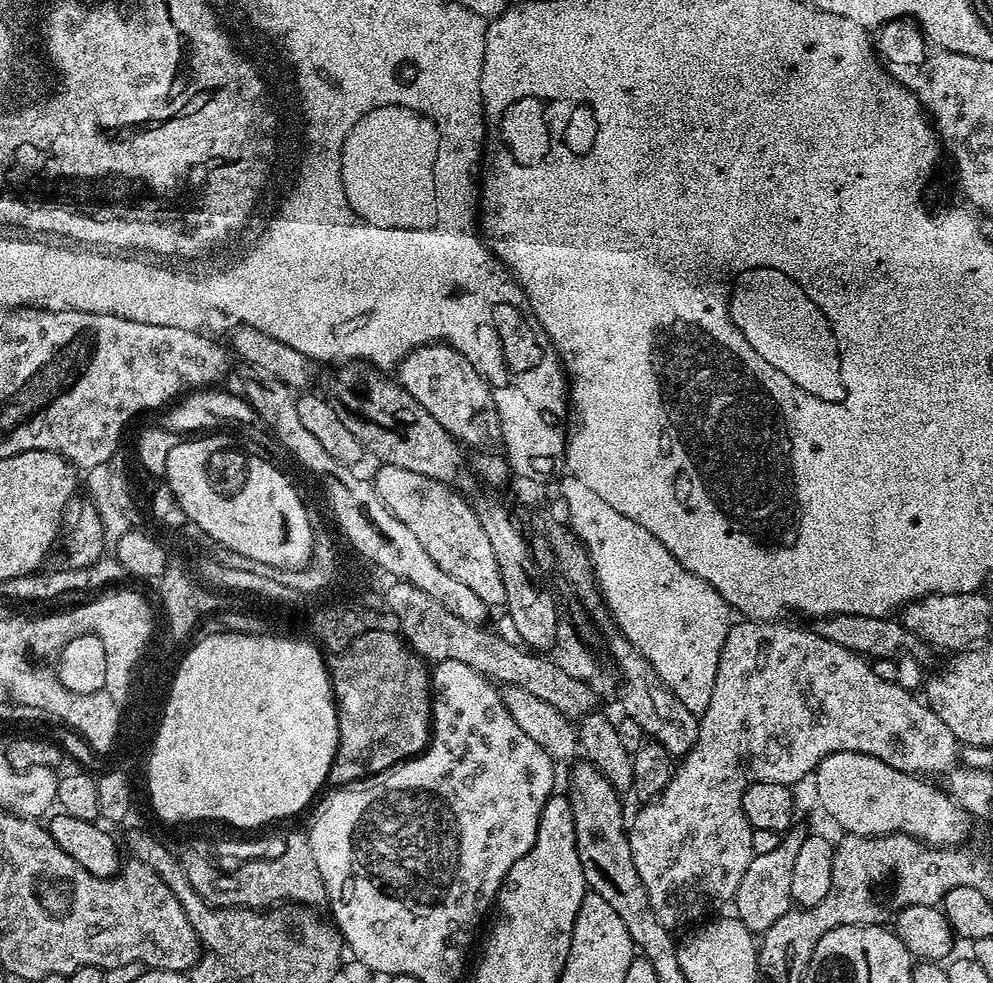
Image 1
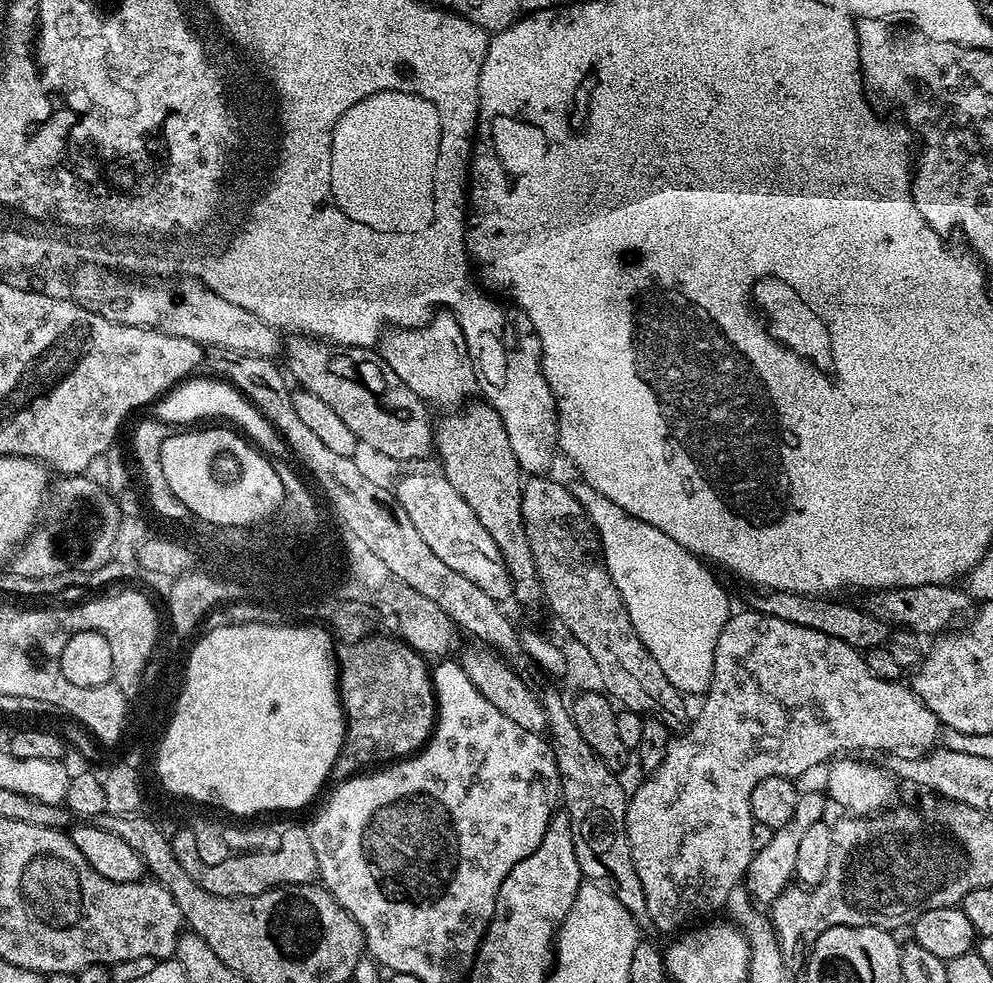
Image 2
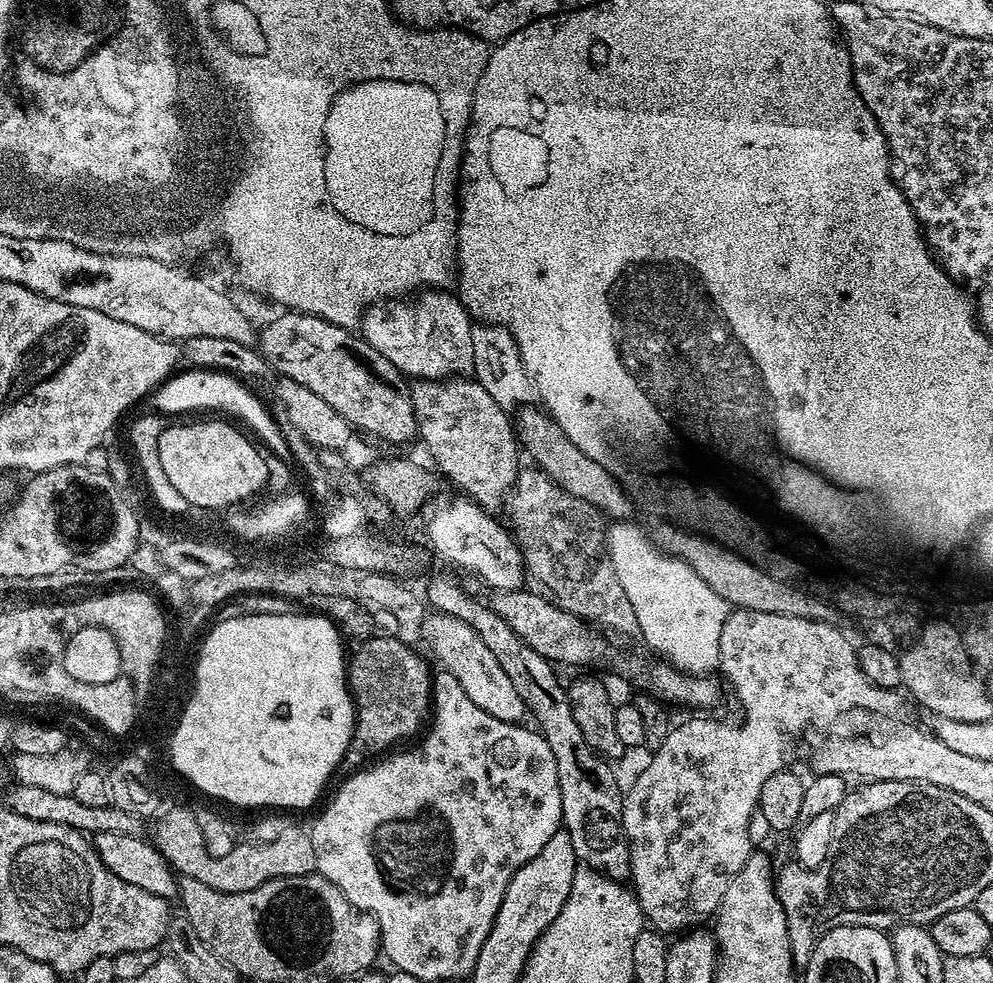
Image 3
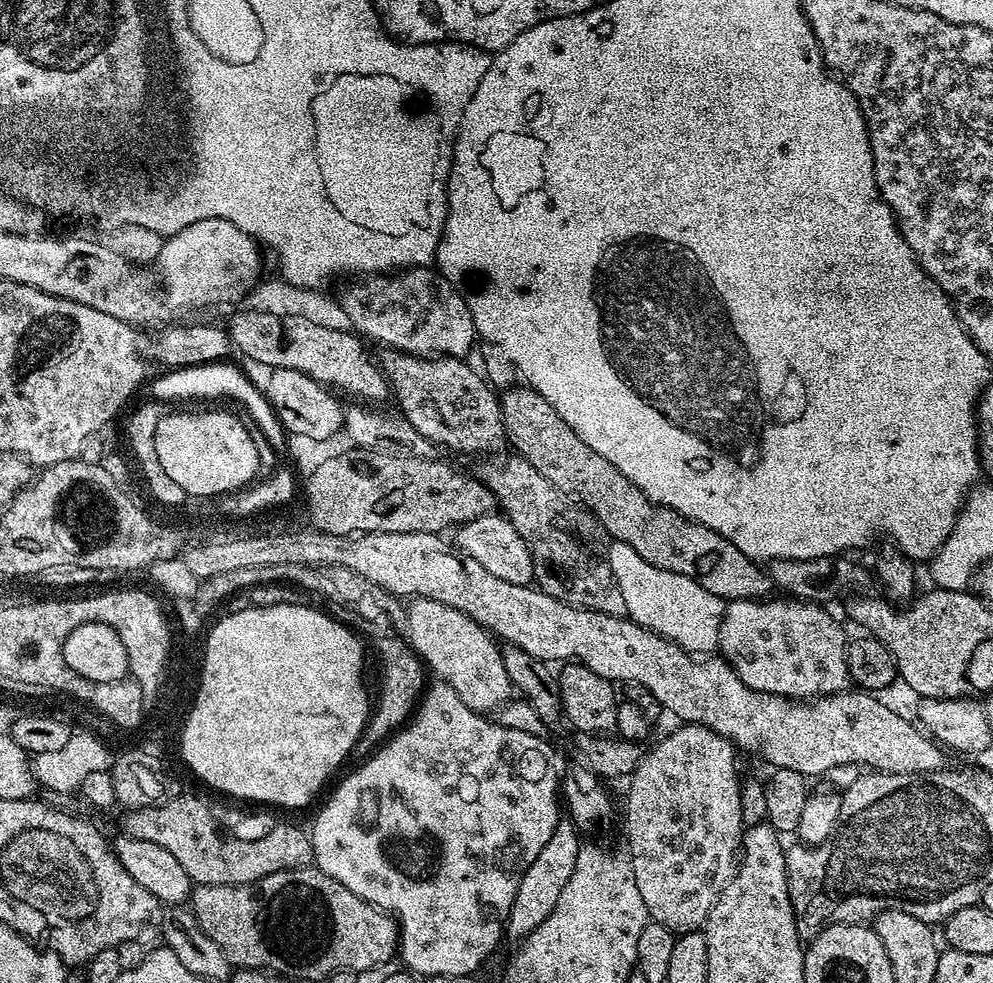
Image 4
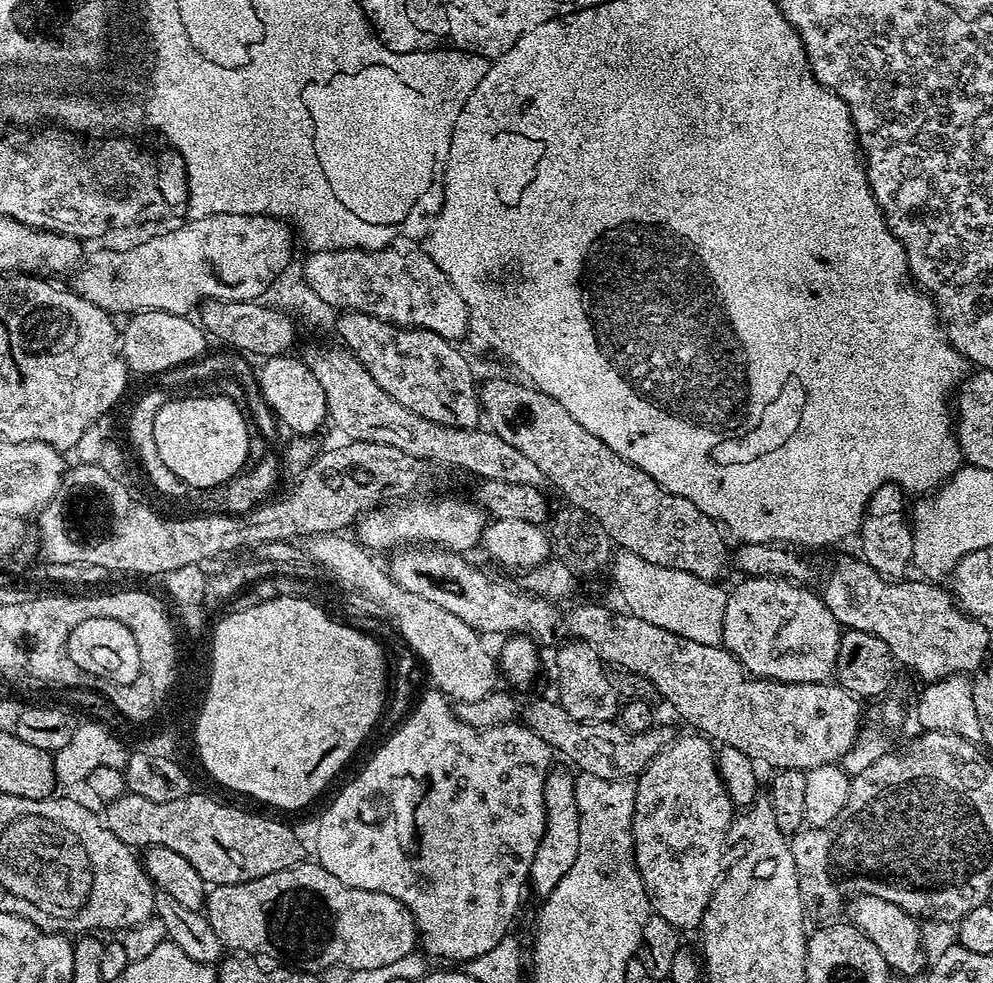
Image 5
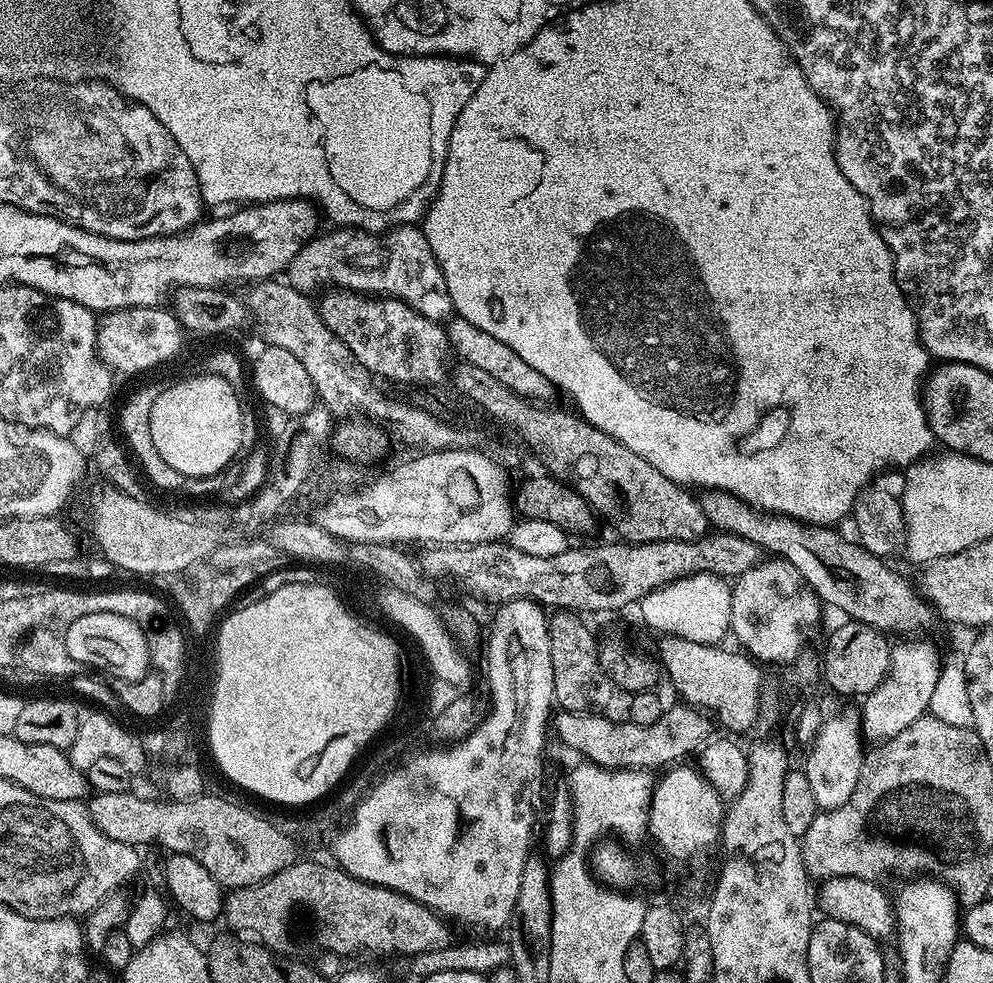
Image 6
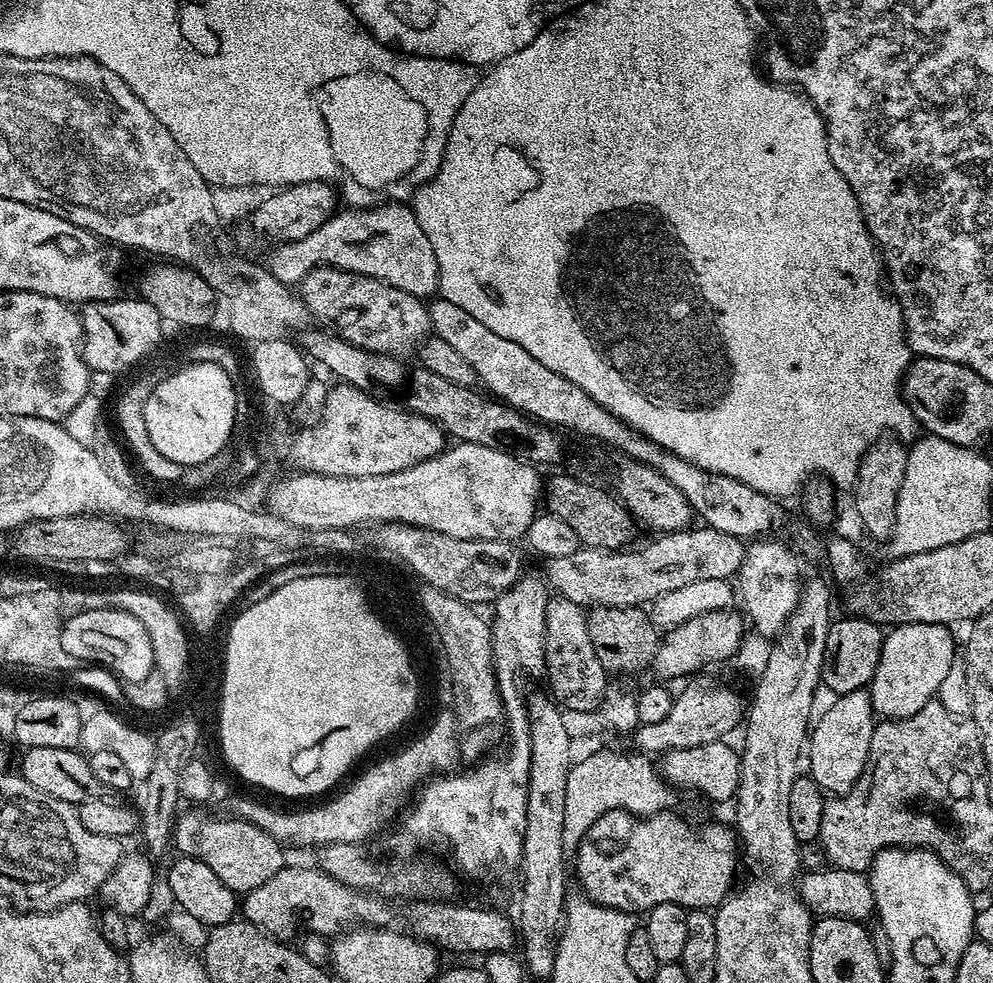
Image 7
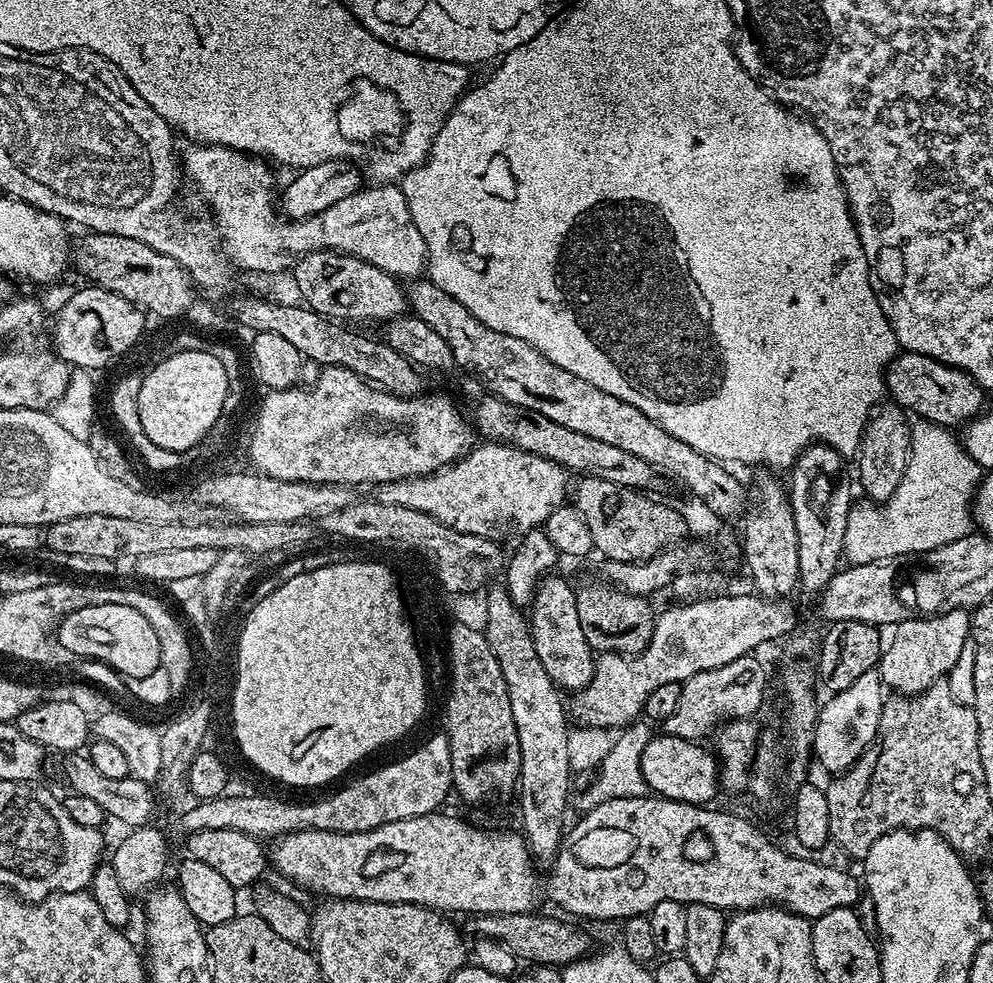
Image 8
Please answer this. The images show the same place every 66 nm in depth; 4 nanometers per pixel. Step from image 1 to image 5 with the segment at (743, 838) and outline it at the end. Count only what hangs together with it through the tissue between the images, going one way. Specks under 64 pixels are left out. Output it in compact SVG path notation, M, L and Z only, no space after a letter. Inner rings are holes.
M750 576L741 579L741 581L741 584L736 589L731 589L728 592L726 610L722 618L723 647L727 648L732 655L738 657L740 664L743 665L750 676L755 676L762 680L777 680L787 684L823 684L831 681L836 671L836 659L838 658L838 646L840 645L842 629L839 622L834 618L834 614L830 614L830 610L824 605L823 599L817 593L815 596L811 592L813 590L811 587L803 584L794 584L791 580L783 580L777 576ZM703 734L677 735L671 744L640 773L635 781L632 840L636 843L636 868L648 892L655 915L666 918L677 930L699 929L700 920L714 898L714 890L726 871L724 851L730 845L734 805L717 768L717 749Z

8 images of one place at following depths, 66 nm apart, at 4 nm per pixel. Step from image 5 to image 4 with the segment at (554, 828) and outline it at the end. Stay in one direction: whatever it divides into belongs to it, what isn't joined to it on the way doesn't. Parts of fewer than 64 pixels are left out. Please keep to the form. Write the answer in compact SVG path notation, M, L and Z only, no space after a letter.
M561 819L554 834L550 834L550 842L542 846L538 858L534 858L526 874L522 874L518 894L514 894L514 906L510 906L510 914L506 921L506 932L509 937L529 936L546 919L550 910L554 910L554 906L558 904L558 894L562 894L562 886L566 886L566 882L570 882L570 874L574 874L574 862L581 847L582 836L576 825L571 819Z

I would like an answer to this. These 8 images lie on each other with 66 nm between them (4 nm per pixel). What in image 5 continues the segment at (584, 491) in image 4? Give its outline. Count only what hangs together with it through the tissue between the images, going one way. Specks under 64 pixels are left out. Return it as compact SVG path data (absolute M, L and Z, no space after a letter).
M496 376L479 385L482 416L490 431L527 456L540 469L545 481L552 484L571 507L597 520L617 549L633 552L646 562L682 570L703 580L716 582L721 579L719 576L730 568L730 548L728 552L724 545L725 533L717 521L702 514L702 510L686 497L665 491L645 471L616 454L600 438L579 425L557 399L550 398L533 385L519 383Z

